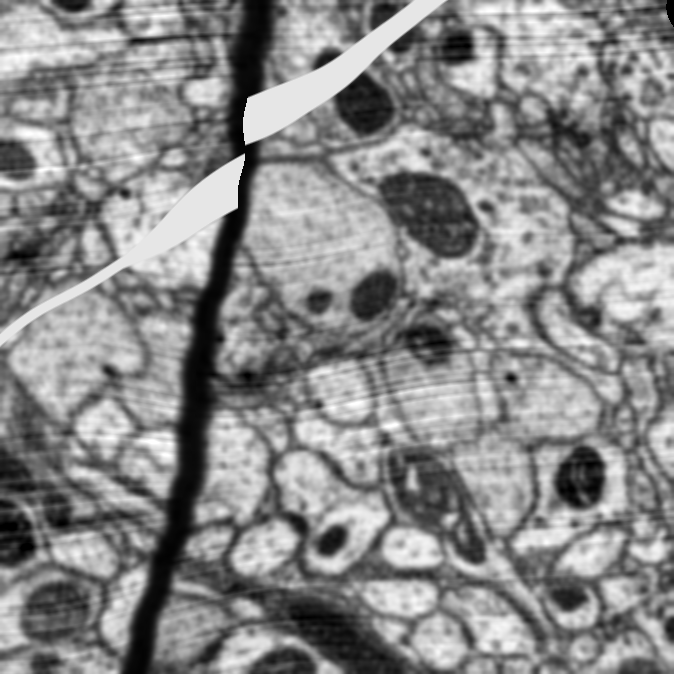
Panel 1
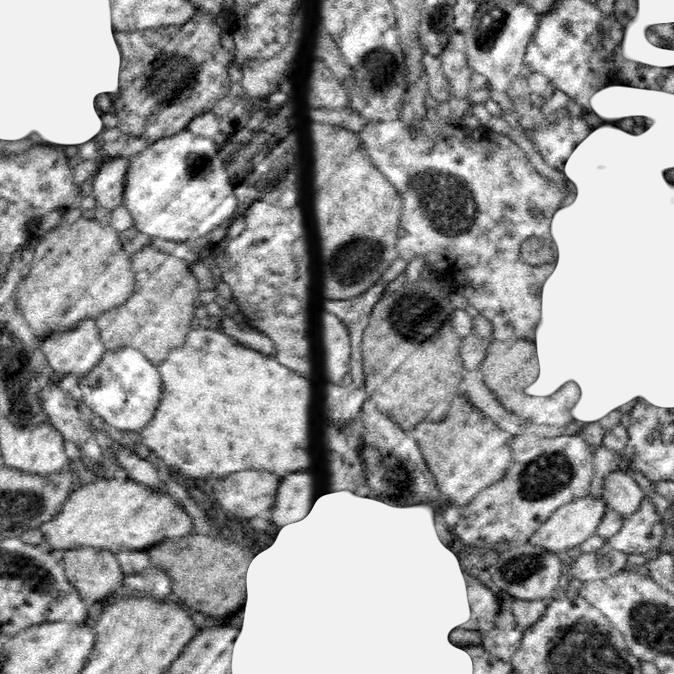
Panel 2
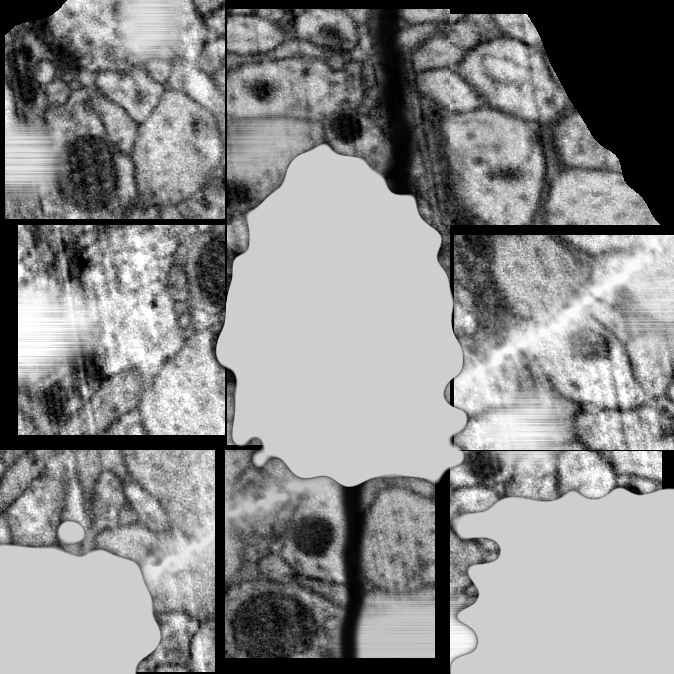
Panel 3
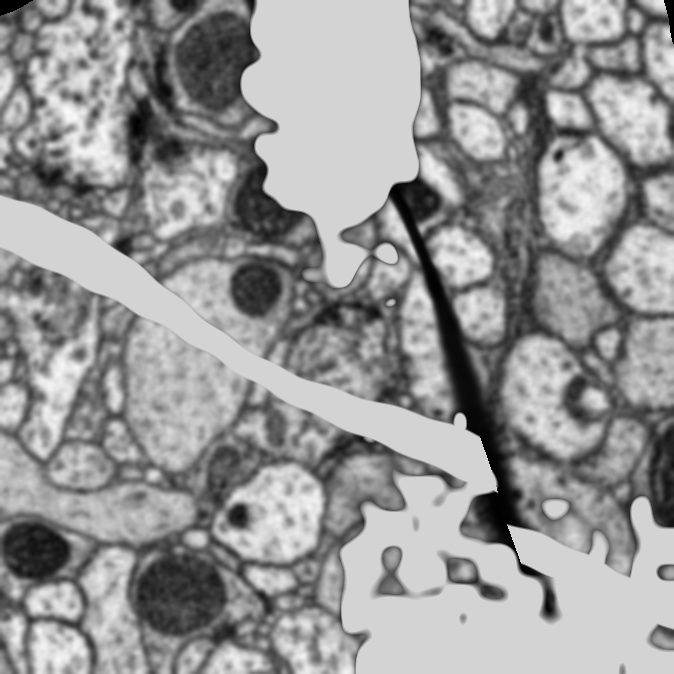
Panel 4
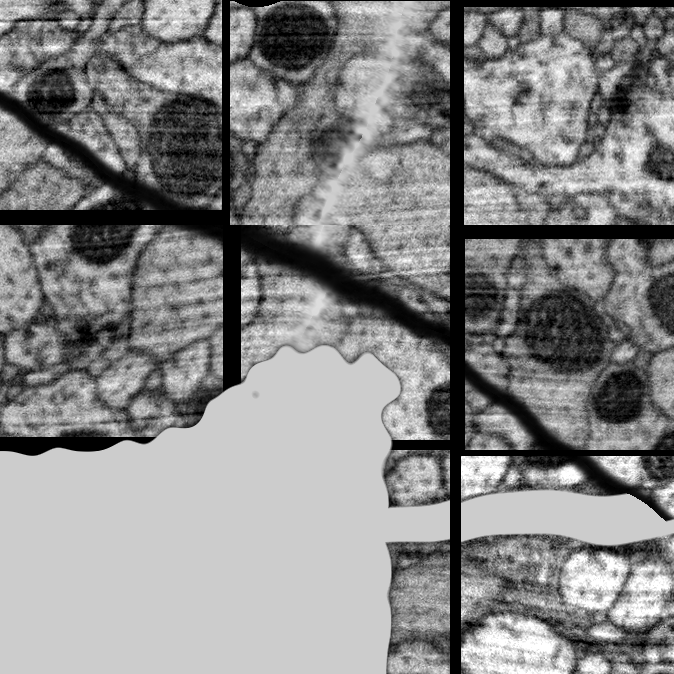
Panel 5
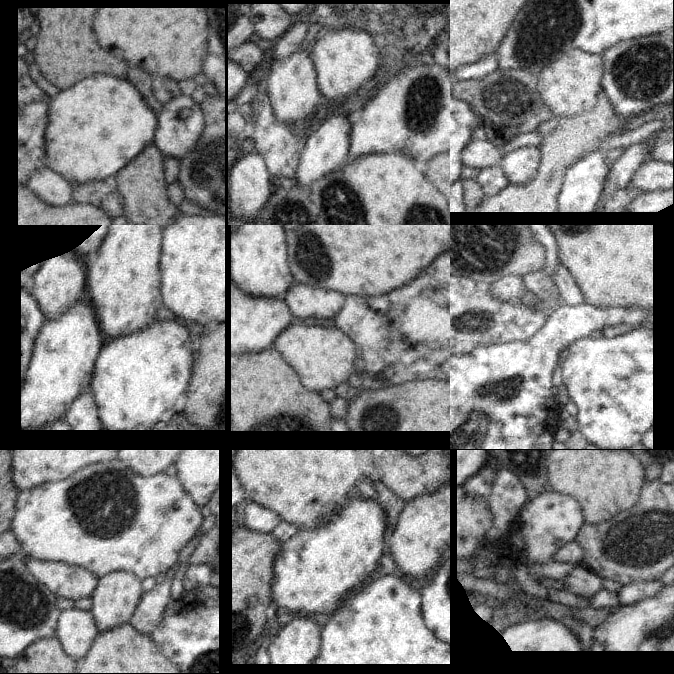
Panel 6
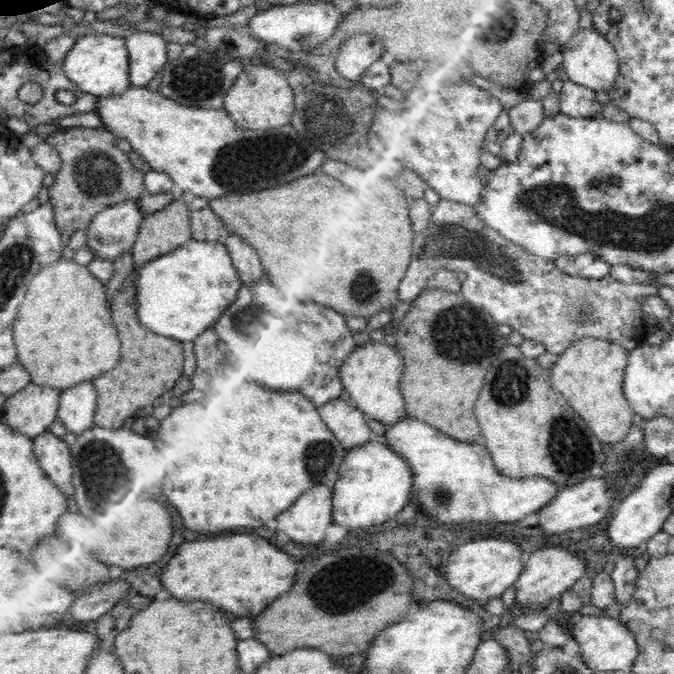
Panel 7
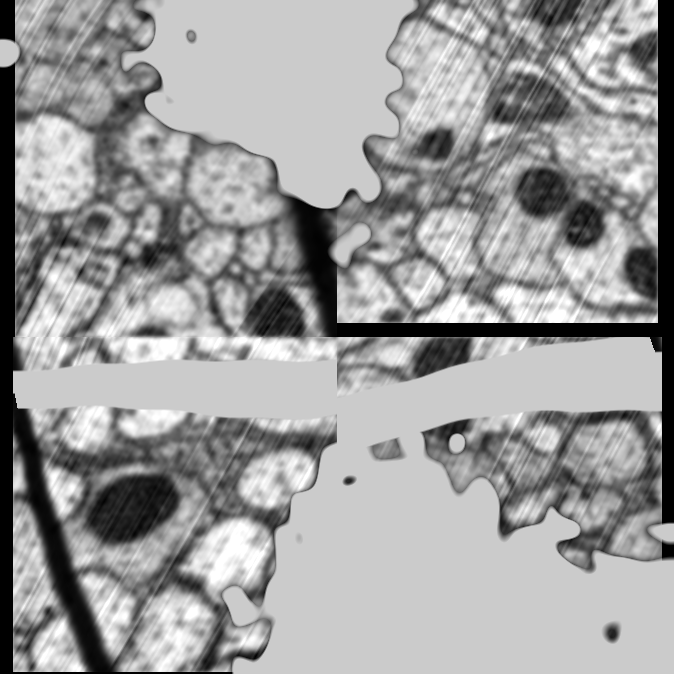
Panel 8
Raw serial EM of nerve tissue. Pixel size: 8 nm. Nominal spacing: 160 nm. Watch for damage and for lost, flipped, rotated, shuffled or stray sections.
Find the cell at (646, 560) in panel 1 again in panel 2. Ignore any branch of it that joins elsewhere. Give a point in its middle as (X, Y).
(640, 532)

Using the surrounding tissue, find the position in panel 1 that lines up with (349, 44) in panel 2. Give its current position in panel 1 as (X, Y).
(303, 44)

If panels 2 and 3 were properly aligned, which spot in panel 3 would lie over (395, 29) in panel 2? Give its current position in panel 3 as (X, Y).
(23, 500)

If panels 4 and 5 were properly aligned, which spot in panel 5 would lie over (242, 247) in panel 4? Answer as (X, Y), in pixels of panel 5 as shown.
(516, 296)

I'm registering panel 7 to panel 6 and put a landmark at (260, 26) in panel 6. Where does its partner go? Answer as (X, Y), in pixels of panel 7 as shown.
(515, 657)

